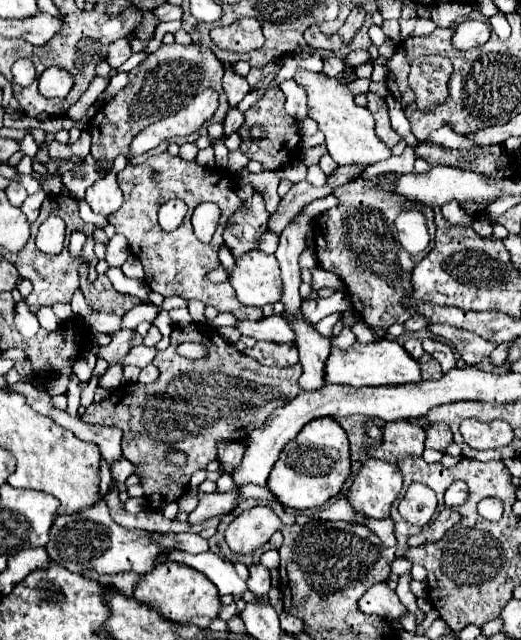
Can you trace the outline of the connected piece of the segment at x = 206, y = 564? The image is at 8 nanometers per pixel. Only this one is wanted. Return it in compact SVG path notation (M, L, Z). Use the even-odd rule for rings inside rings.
M170 550L170 552L160 554L156 558L156 564L162 564L162 562L180 562L180 564L186 564L186 566L202 572L218 588L218 592L222 596L224 594L240 596L242 592L248 590L246 582L236 574L234 564L228 562L226 558L220 558L218 554L214 554L210 550L202 552L202 554L190 554L184 550Z

